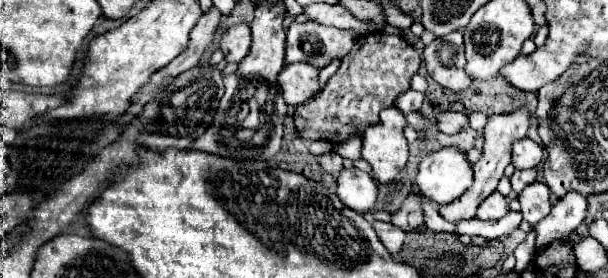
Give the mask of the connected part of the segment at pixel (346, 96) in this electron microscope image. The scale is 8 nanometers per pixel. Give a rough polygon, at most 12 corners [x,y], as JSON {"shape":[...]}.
{"shape":[[360,36],[324,90],[294,108],[304,140],[362,136],[410,90],[420,54]]}

